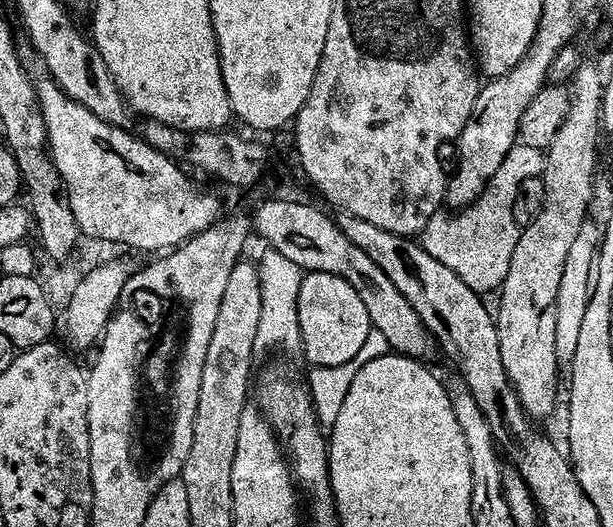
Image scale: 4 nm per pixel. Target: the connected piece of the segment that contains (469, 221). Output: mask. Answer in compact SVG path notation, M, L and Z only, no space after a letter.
M515 144L514 150L502 161L489 185L482 191L481 197L469 206L467 213L459 217L430 218L420 237L422 248L432 255L444 267L448 267L474 293L487 295L501 290L504 279L508 275L508 267L512 263L512 255L516 251L516 243L522 238L522 229L514 217L514 200L522 190L522 184L531 179L538 179L545 174L547 158L543 150Z

